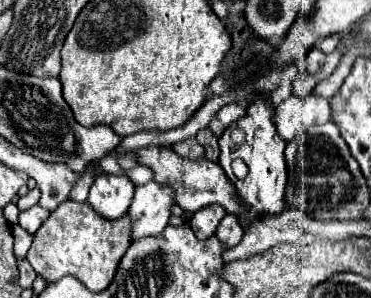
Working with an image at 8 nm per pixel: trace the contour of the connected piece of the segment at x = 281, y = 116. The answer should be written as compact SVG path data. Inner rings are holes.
M318 93L308 97L292 95L276 107L276 129L284 141L292 141L296 135L308 131L312 125L322 125L330 119L330 103Z

